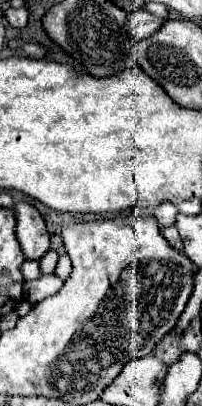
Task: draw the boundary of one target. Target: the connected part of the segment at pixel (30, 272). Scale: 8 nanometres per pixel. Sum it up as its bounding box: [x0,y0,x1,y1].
[20,259,40,281]

